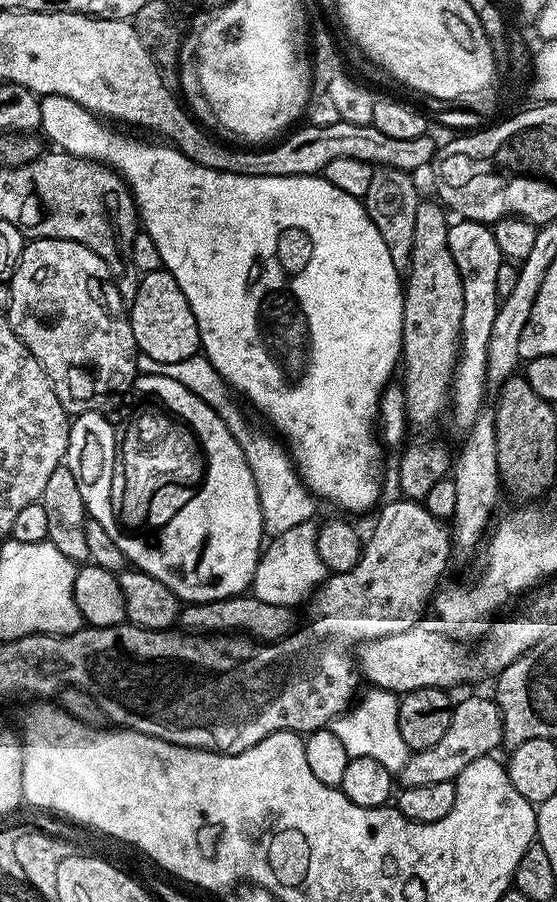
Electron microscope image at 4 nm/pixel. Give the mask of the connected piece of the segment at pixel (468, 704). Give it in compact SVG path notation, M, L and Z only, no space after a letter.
M468 696L465 698L464 701L457 703L455 705L453 714L452 714L452 721L450 722L450 730L446 730L446 734L442 734L442 738L438 738L438 742L434 742L434 746L430 746L426 750L422 750L421 752L412 752L411 755L408 757L408 761L400 767L398 773L398 780L400 783L403 783L403 787L407 788L414 788L416 786L431 786L434 782L446 782L447 780L455 781L457 778L463 777L464 771L466 770L466 766L470 766L470 762L474 762L474 758L482 758L483 756L490 756L493 755L497 750L496 747L501 747L502 741L504 738L504 723L502 722L502 714L500 713L500 707L496 705L495 699L489 698L488 700L484 696Z

